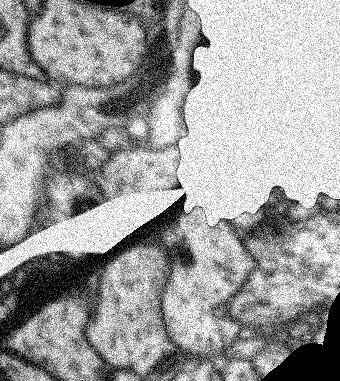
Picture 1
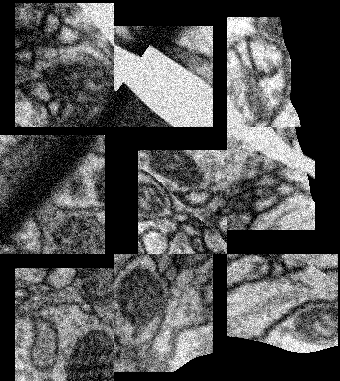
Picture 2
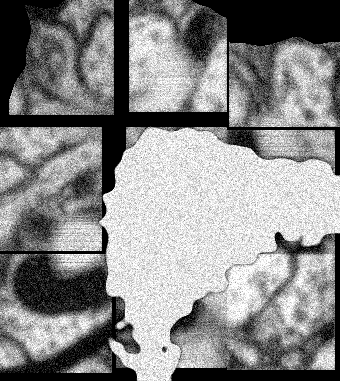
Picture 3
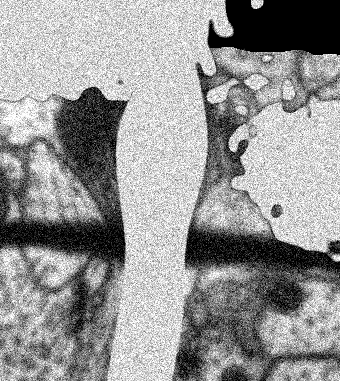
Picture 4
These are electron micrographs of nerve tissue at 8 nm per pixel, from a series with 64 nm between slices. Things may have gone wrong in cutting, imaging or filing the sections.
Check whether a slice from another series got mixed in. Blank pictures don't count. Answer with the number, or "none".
2

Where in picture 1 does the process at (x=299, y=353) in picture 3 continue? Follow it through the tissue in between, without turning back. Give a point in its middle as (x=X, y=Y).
(x=296, y=329)

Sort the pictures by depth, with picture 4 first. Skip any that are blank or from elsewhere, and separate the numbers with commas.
4, 1, 3

